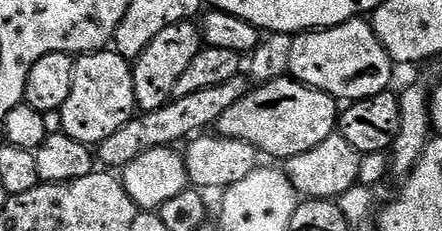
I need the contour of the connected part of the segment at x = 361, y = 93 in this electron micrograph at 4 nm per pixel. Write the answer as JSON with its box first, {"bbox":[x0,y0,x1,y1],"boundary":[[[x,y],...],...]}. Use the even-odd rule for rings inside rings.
{"bbox":[289,18,393,101],"boundary":[[[366,18],[351,19],[336,27],[299,33],[292,41],[289,60],[290,78],[307,87],[329,93],[337,101],[373,97],[388,90],[393,64],[385,45]]]}

